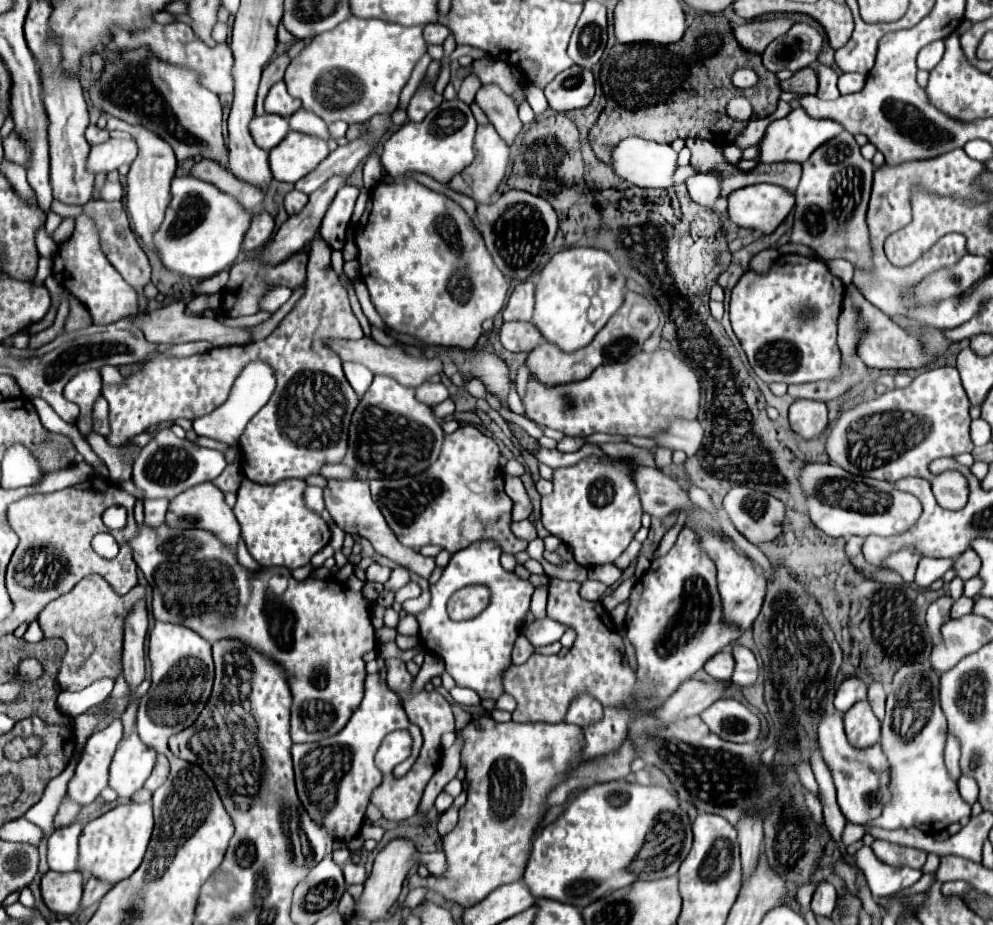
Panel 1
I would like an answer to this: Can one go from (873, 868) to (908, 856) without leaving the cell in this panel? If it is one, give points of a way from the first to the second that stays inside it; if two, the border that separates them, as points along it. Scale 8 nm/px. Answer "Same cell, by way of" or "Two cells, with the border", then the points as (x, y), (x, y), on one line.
Two cells, with the border (872, 847), (875, 855), (883, 863), (887, 863), (887, 865), (892, 865), (893, 867), (907, 866), (921, 870)

